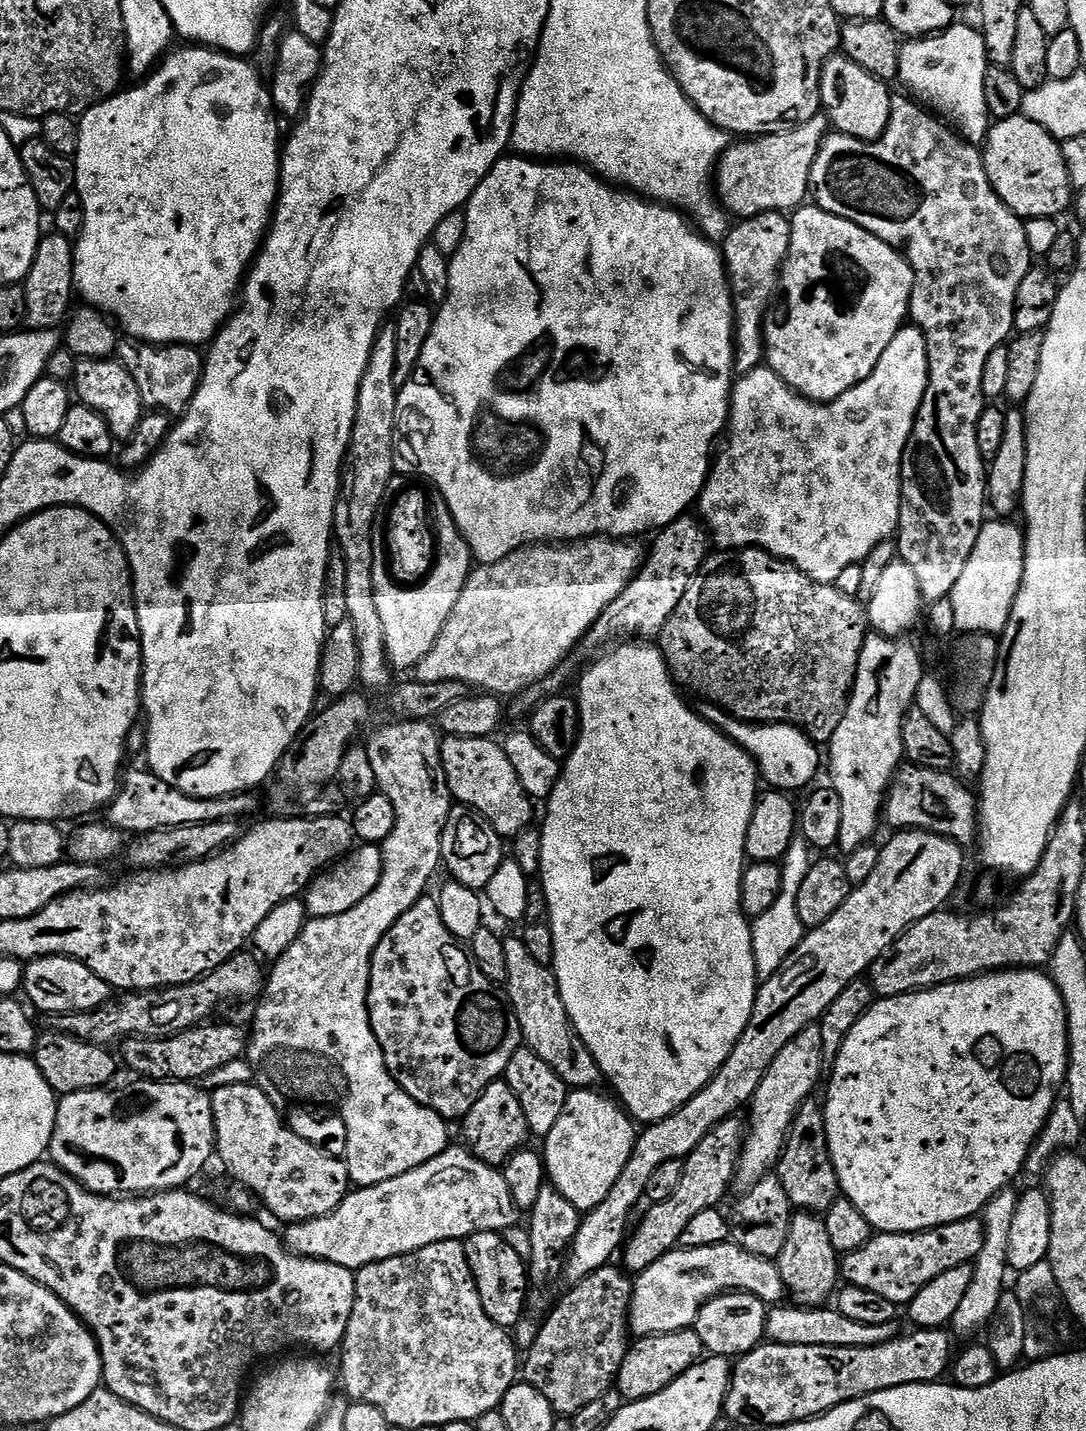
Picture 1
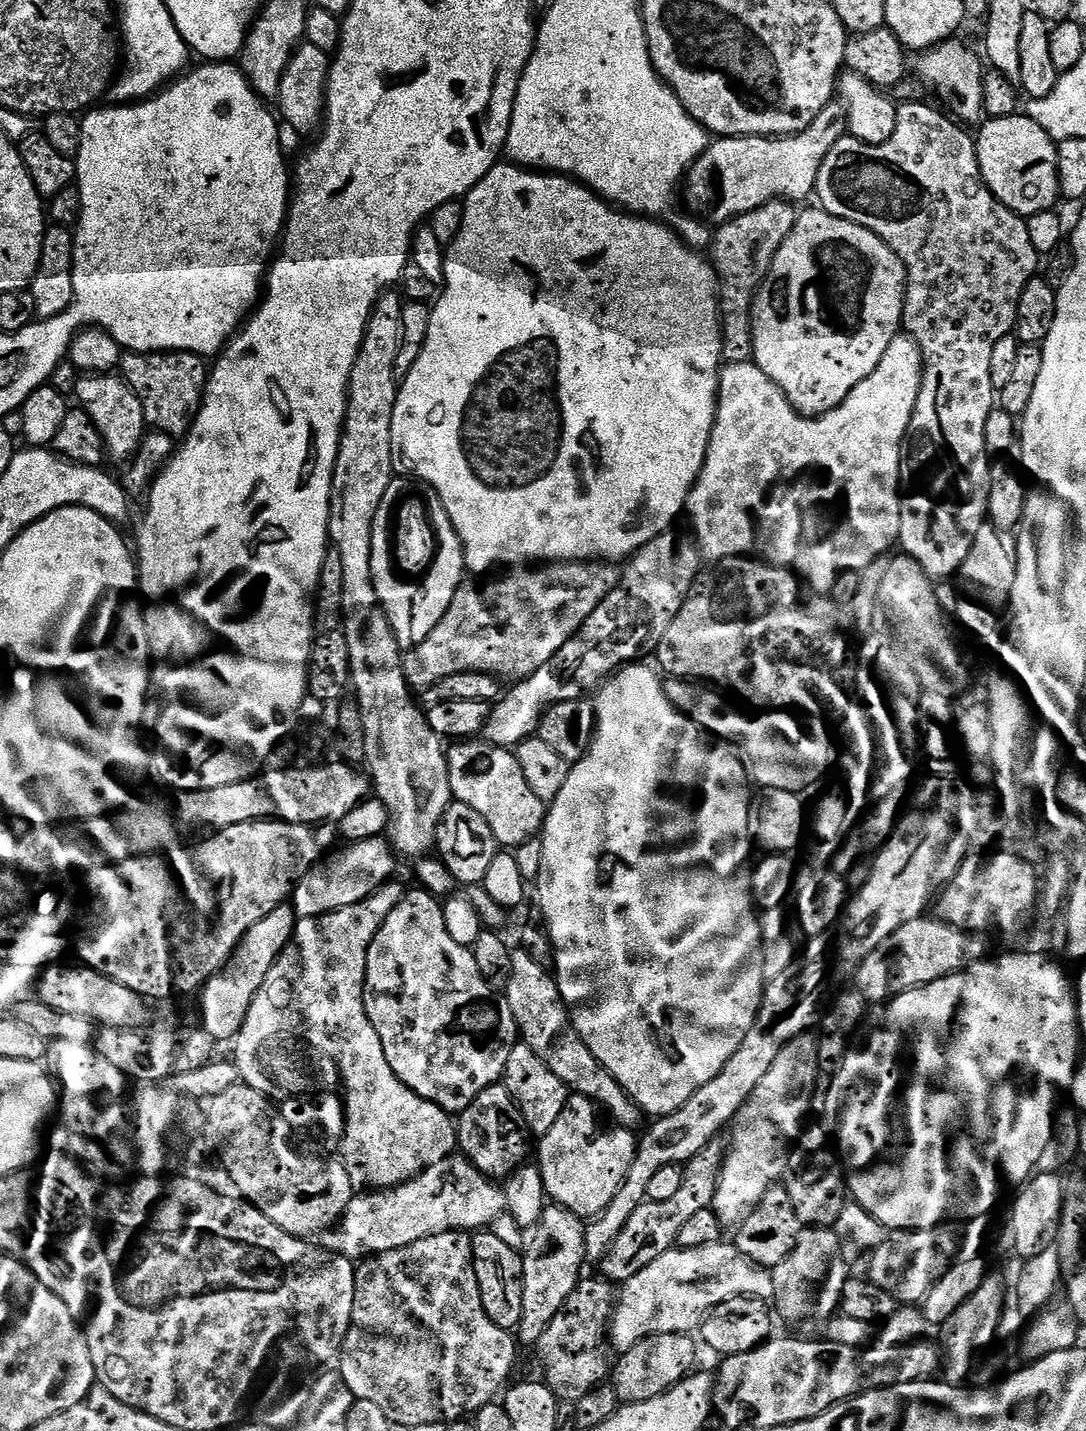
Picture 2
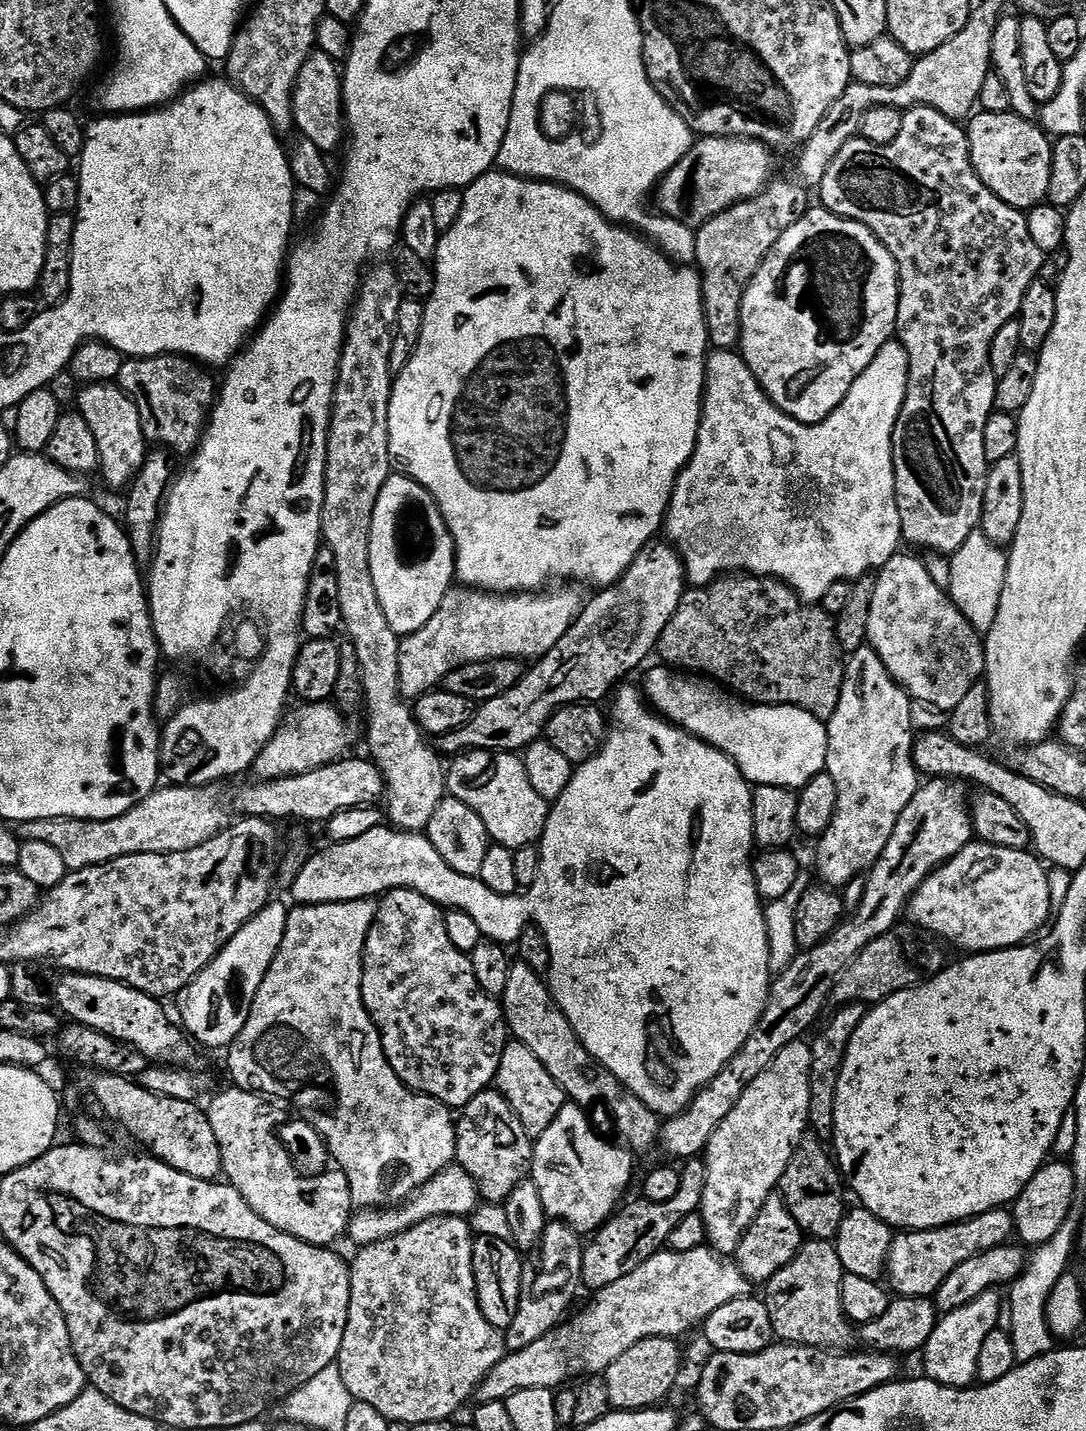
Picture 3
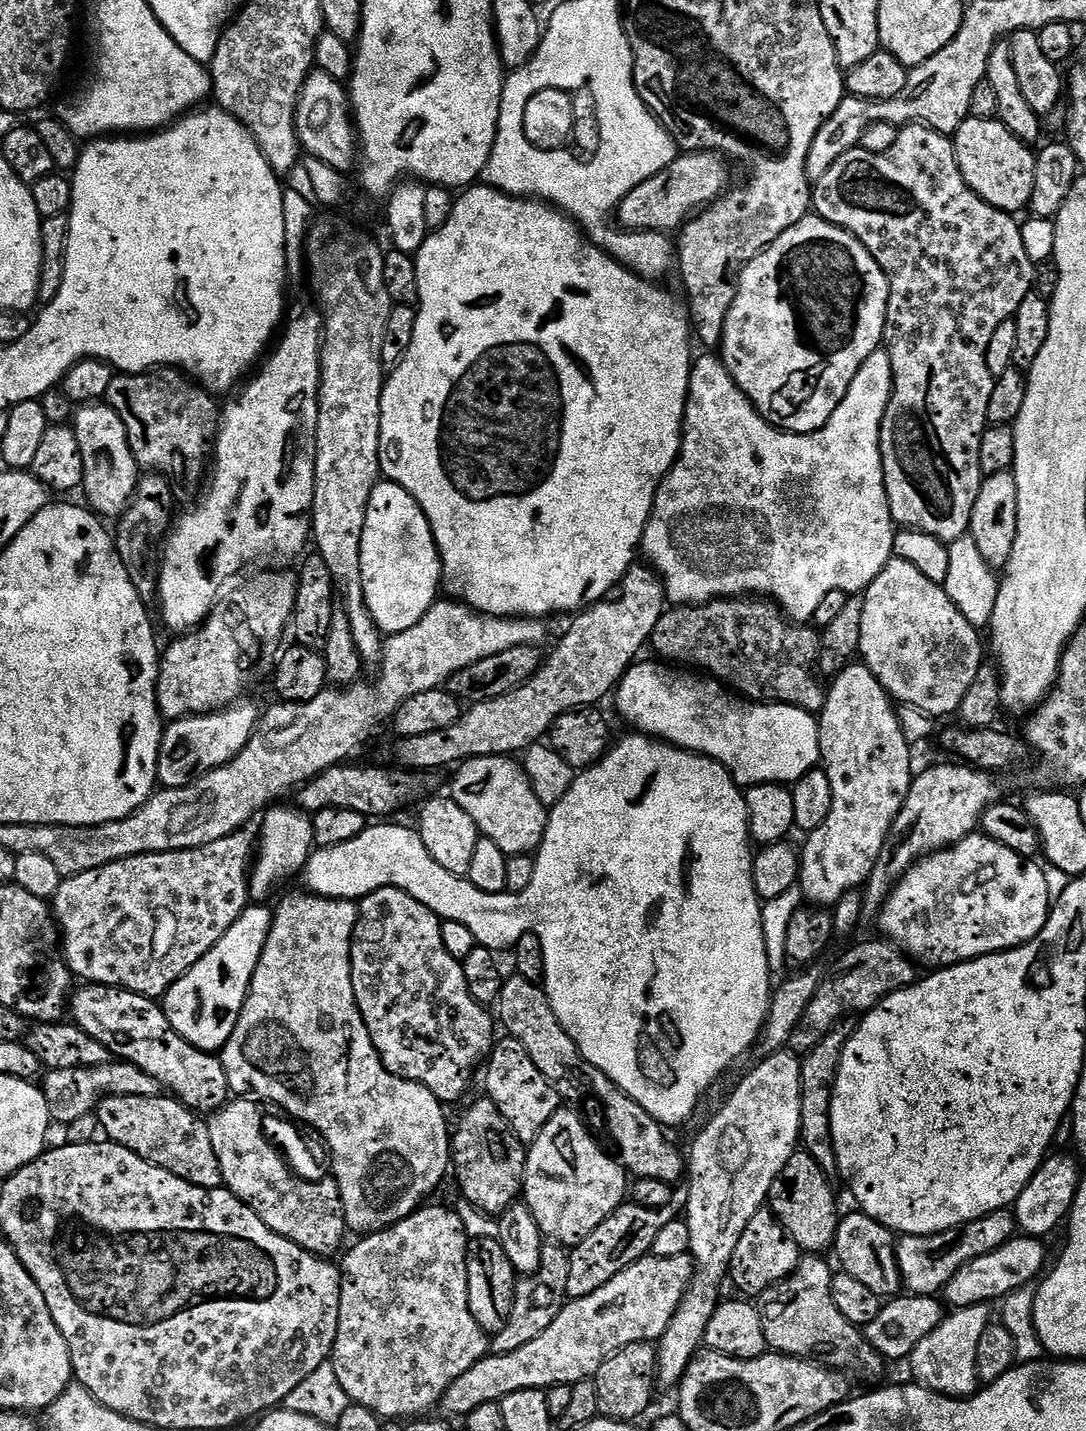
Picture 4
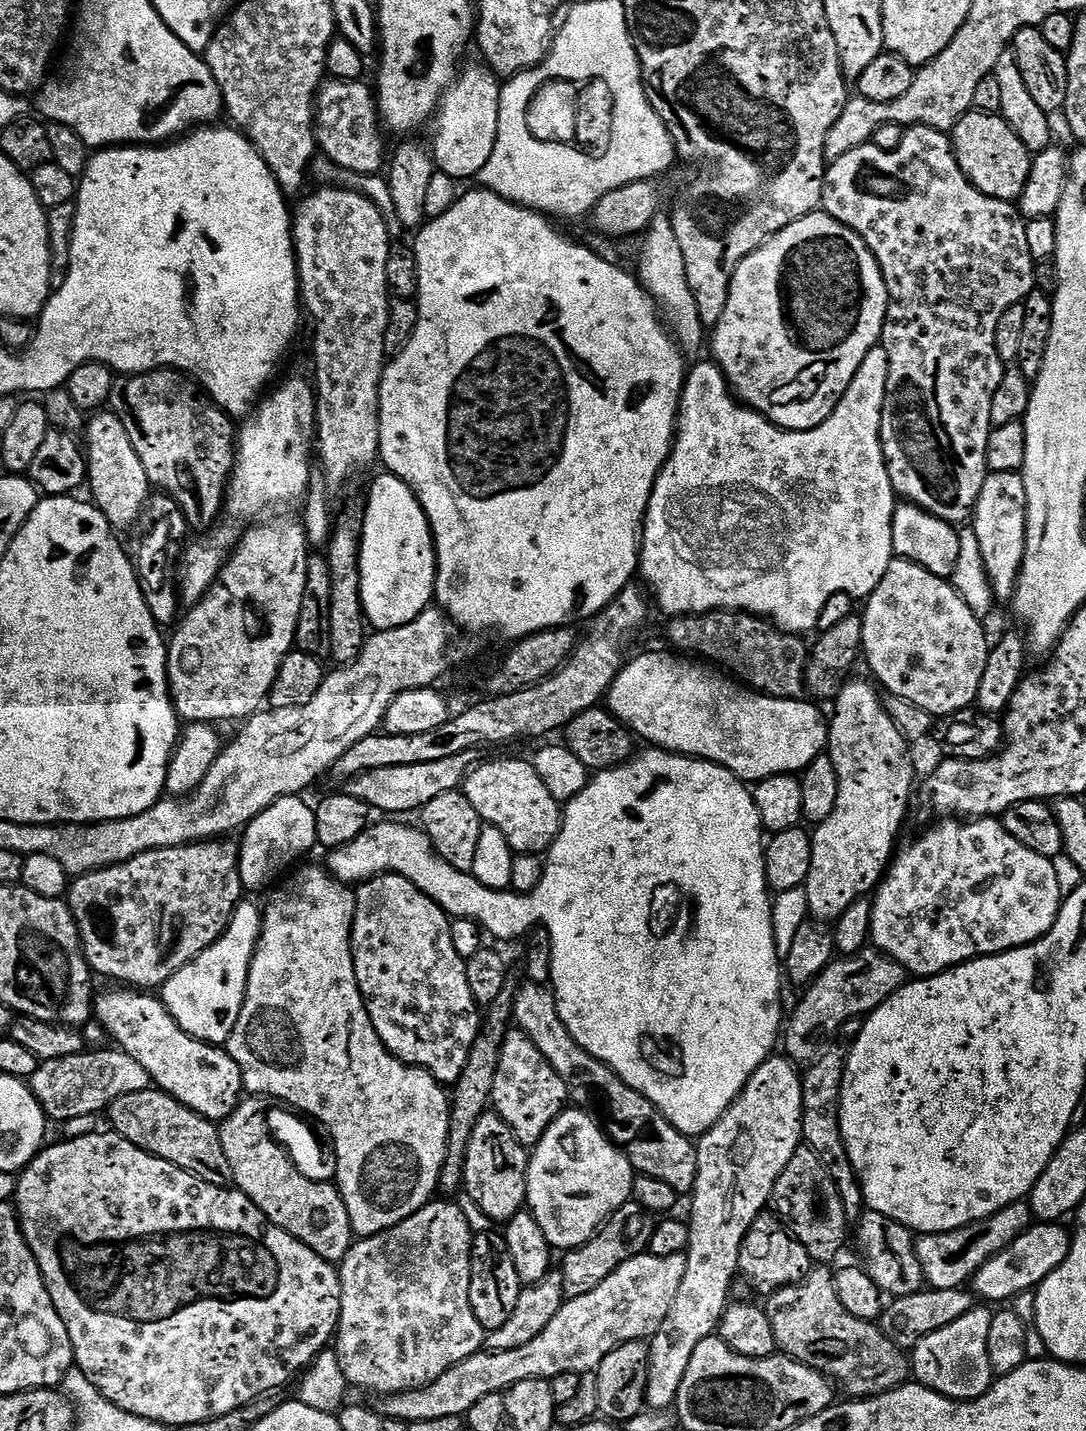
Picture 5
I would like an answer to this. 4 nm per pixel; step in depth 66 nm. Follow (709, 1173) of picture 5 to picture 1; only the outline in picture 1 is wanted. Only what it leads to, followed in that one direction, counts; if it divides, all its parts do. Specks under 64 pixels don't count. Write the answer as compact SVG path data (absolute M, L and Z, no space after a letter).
M819 1023L811 1024L806 1030L790 1038L790 1042L782 1046L782 1050L778 1050L778 1058L770 1062L770 1070L766 1070L747 1109L749 1117L747 1116L746 1120L746 1135L734 1181L737 1189L752 1188L763 1176L769 1175L779 1165L794 1118L805 1100L815 1093L812 1091L820 1080L820 1071L825 1071L825 1068L822 1058L822 1030Z

